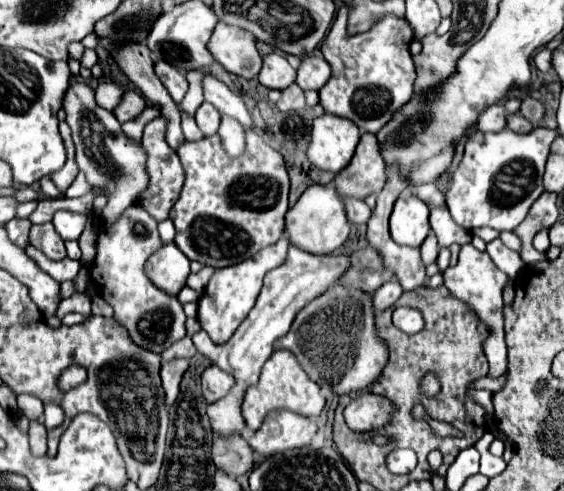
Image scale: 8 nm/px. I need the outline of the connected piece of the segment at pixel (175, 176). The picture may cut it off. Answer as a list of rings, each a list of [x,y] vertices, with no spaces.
[[[157,116],[155,120],[151,120],[145,130],[143,130],[143,140],[141,146],[147,150],[147,172],[151,176],[151,184],[149,188],[139,196],[139,204],[147,208],[147,212],[151,212],[153,218],[157,220],[165,220],[169,216],[169,210],[173,208],[175,200],[179,198],[179,192],[183,188],[183,180],[185,180],[185,172],[181,166],[181,160],[177,156],[177,152],[173,148],[169,148],[169,144],[165,142],[165,118]]]

